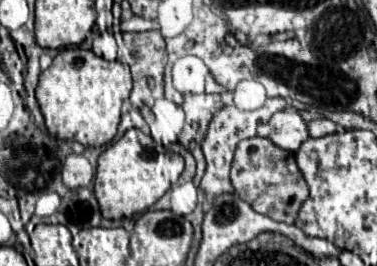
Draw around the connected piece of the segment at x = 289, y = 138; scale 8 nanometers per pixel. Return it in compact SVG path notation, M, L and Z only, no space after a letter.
M277 111L271 121L271 133L269 133L269 139L279 147L279 149L285 149L285 151L291 151L295 153L297 147L309 137L307 135L307 127L305 127L305 121L301 119L301 115L297 111L293 113L287 113L287 111Z

